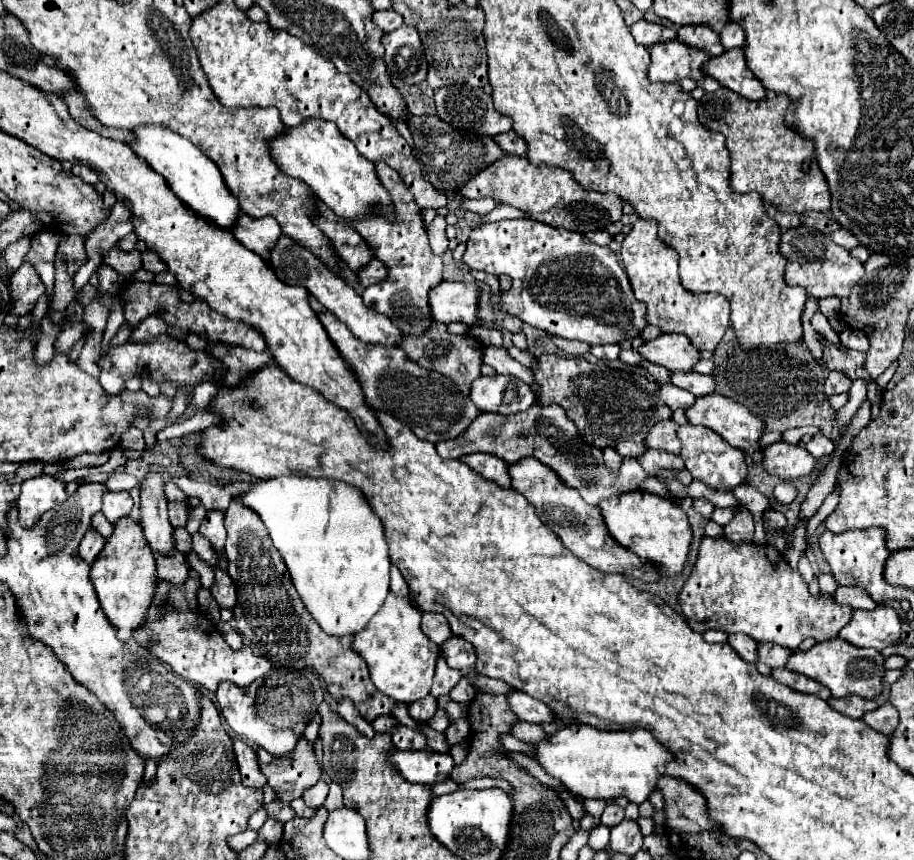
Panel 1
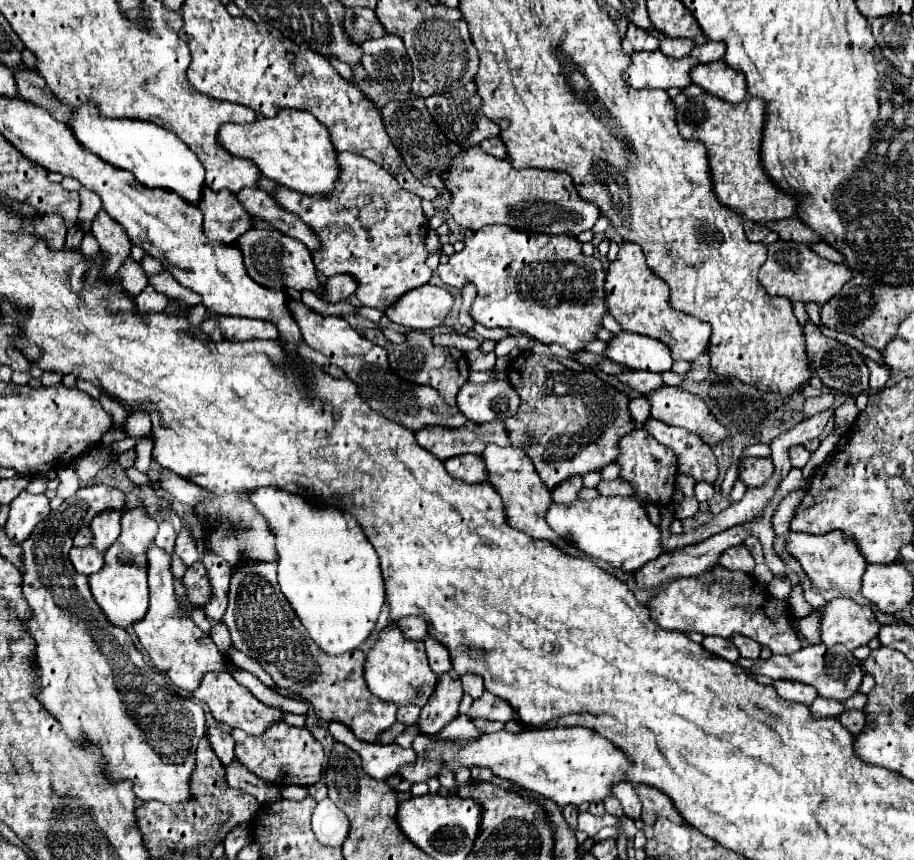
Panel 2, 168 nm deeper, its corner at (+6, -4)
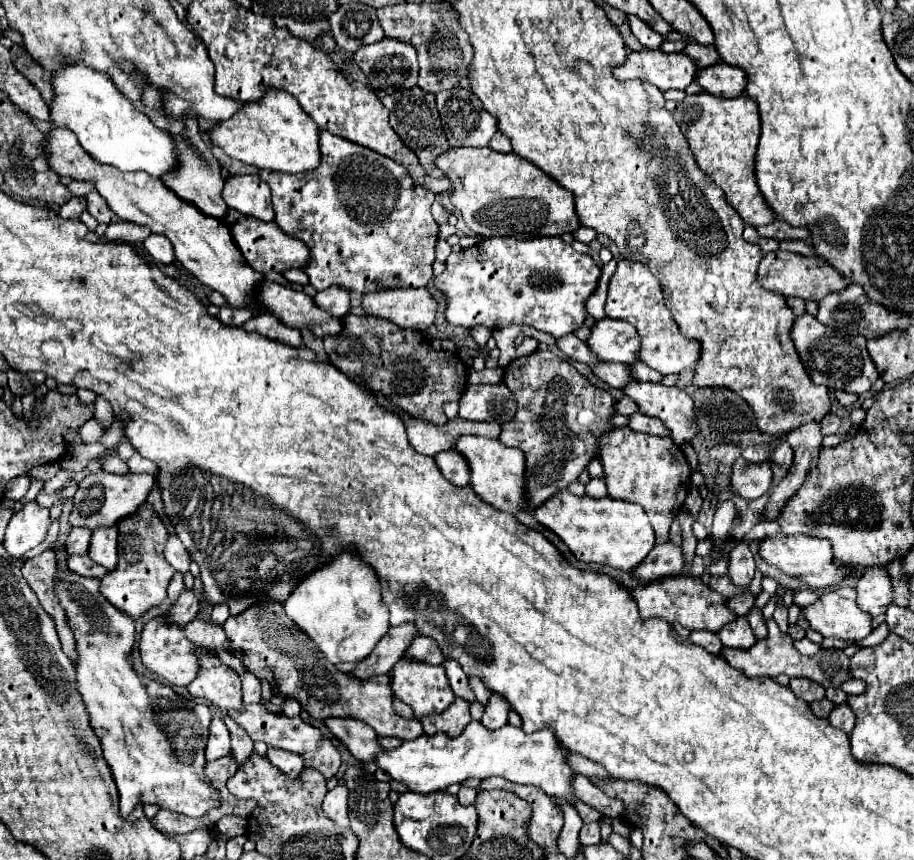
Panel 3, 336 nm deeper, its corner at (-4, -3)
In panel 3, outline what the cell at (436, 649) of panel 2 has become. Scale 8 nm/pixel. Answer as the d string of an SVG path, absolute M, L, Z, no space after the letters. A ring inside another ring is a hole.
M427 636L413 638L413 642L405 650L405 658L415 660L415 662L427 662L427 664L443 664L445 660L437 642Z

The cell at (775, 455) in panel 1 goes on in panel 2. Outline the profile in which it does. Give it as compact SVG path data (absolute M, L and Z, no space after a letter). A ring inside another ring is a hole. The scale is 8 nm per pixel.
M745 457L741 463L739 477L741 481L745 481L747 487L759 487L773 473L775 473L775 465L771 457Z

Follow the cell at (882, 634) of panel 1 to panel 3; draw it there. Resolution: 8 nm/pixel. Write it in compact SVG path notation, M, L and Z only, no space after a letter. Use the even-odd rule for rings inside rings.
M843 586L821 594L813 604L803 606L801 612L809 626L823 637L861 640L871 632L871 616L855 604L855 588Z

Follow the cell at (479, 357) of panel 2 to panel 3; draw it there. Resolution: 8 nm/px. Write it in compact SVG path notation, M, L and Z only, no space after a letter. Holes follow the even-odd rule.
M485 368L481 372L475 372L471 370L469 376L467 376L467 382L469 384L499 384L503 380L503 368Z

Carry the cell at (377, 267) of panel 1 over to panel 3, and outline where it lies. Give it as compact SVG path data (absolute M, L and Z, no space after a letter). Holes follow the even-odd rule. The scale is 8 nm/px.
M327 288L315 294L313 298L315 306L319 306L321 310L329 312L335 318L341 318L349 312L349 290L343 288Z

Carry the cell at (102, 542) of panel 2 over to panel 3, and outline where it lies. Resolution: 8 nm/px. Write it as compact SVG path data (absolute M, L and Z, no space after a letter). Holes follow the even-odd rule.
M111 526L111 528L93 530L87 556L95 564L107 568L109 572L115 570L115 564L117 564L117 528Z

